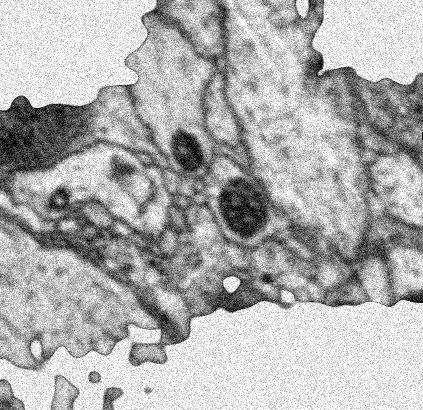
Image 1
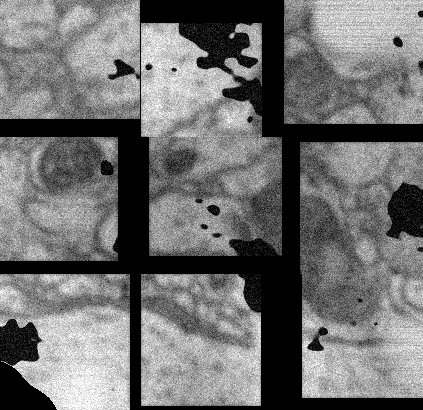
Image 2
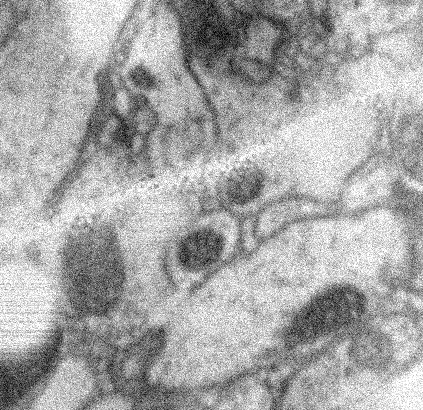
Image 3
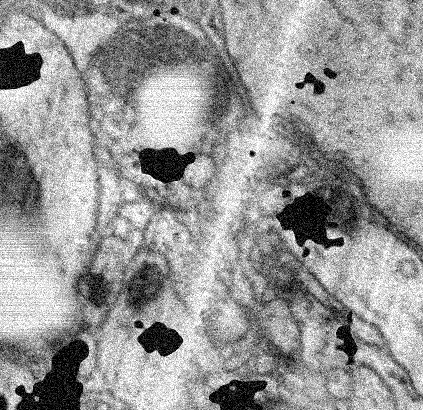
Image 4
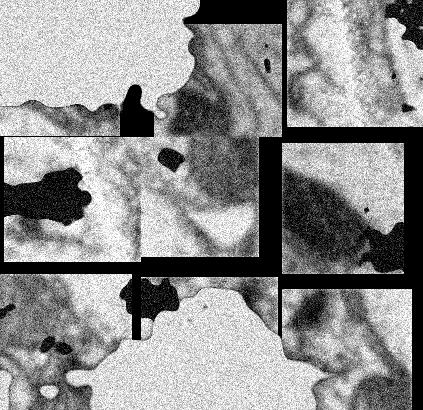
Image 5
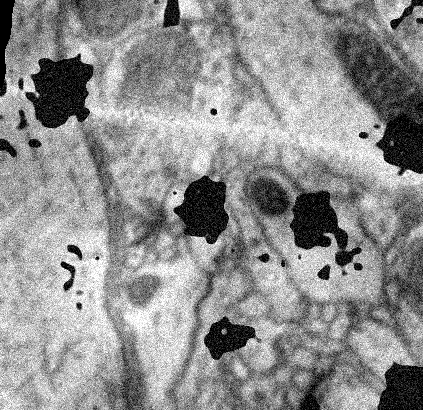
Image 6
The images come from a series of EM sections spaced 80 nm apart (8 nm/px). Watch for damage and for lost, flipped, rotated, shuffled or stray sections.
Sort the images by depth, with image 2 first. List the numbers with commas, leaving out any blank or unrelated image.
2, 1, 3, 6, 5, 4

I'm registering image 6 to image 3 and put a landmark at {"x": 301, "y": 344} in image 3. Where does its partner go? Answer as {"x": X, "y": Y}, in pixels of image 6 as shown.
{"x": 377, "y": 58}

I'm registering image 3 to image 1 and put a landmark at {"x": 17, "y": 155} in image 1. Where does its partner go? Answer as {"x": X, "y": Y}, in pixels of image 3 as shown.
{"x": 183, "y": 32}

